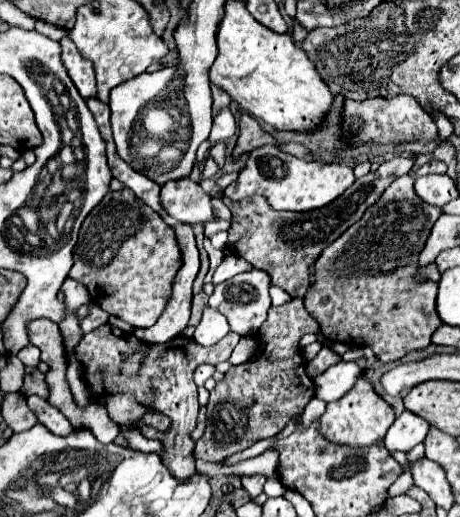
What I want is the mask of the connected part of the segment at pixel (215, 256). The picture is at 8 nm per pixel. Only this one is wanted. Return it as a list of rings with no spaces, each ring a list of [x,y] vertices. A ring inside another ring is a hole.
[[[204,238],[204,248],[206,248],[208,256],[210,256],[210,270],[208,270],[208,274],[206,274],[206,282],[210,282],[210,280],[212,280],[212,274],[214,274],[214,270],[216,270],[216,266],[222,262],[224,254],[222,254],[222,250],[216,250],[216,248],[210,244],[208,238]]]

